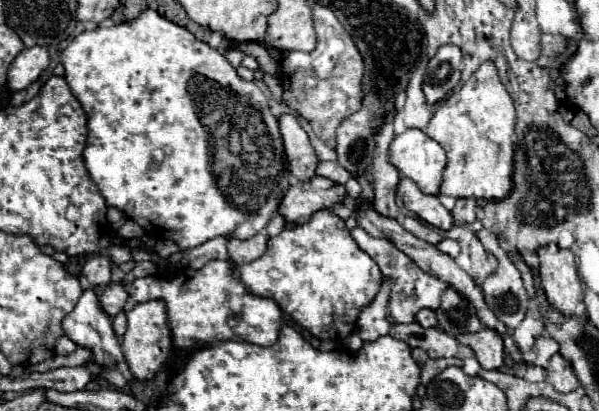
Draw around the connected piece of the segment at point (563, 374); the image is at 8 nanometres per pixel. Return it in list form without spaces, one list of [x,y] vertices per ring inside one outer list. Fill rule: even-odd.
[[[556,353],[550,359],[546,381],[552,383],[554,389],[560,391],[560,393],[570,393],[570,391],[576,391],[580,387],[580,381],[578,381],[578,377],[576,377],[570,361],[566,361],[560,353]]]

